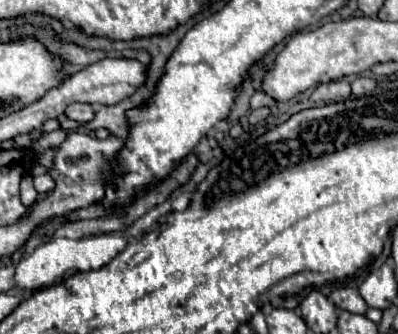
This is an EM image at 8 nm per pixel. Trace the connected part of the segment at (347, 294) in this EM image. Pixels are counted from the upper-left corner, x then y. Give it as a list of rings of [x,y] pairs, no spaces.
[[[340,287],[336,291],[332,291],[330,295],[332,303],[342,309],[342,311],[350,311],[350,313],[358,313],[358,315],[364,315],[368,305],[364,303],[364,299],[360,297],[358,289],[352,289],[352,287]]]

